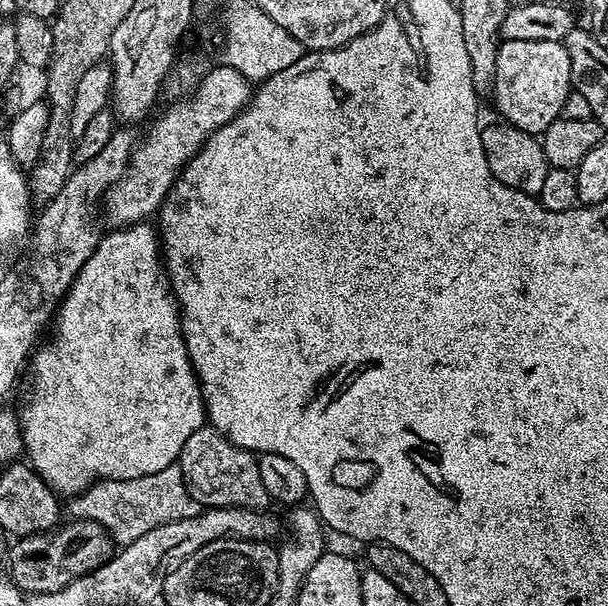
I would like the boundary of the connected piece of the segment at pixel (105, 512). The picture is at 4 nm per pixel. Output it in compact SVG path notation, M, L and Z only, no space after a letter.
M176 463L164 471L131 480L104 478L70 500L71 515L80 520L97 522L110 527L112 540L119 545L131 544L153 527L176 521L179 518L195 517L202 512L199 501L191 499L184 483L183 472Z

